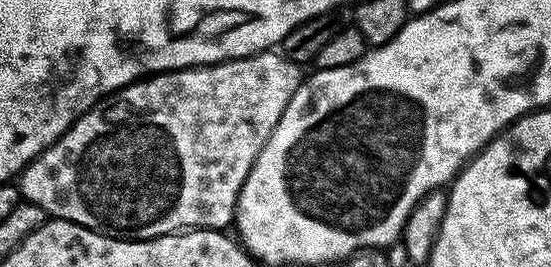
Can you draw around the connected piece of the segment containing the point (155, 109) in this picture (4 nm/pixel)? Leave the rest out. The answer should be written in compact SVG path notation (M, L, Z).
M275 50L256 52L253 56L243 56L239 60L222 60L220 64L200 64L198 68L177 68L174 72L161 72L136 80L118 88L109 96L103 97L99 103L84 112L71 129L60 140L53 141L37 158L30 160L17 177L20 197L33 206L41 206L48 217L56 220L72 220L105 236L118 236L121 240L152 240L154 236L169 236L172 232L194 230L197 228L226 229L234 221L237 198L241 194L241 186L245 186L245 178L249 178L249 170L257 162L265 142L273 134L281 114L285 114L285 106L289 106L289 98L299 89L305 79L305 72L300 65L288 60L286 56Z

